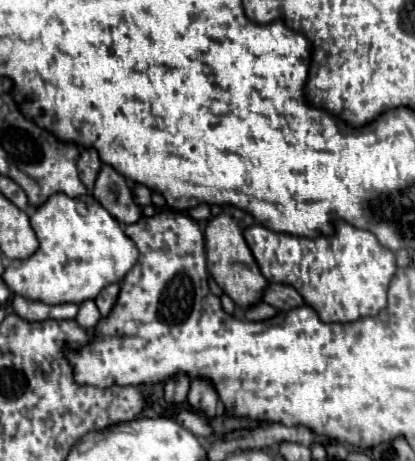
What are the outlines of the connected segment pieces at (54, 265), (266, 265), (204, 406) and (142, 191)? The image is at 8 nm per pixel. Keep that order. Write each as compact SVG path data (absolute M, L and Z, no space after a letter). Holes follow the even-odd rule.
M54 194L32 210L30 224L40 242L38 250L26 260L12 260L4 270L4 282L10 292L26 300L44 304L80 304L84 300L94 300L108 284L120 282L138 260L138 248L124 234L122 224L90 194L76 200L66 194ZM80 200L88 206L86 216L76 212L76 202Z
M342 220L332 226L336 228L332 236L298 240L294 236L276 234L260 224L254 224L244 230L244 238L264 278L268 282L294 286L304 302L312 306L318 312L320 320L326 324L354 322L360 318L376 316L382 308L386 308L388 284L396 272L394 252L380 246L376 236L366 230L358 230L350 224L344 224ZM302 258L306 258L306 264Z
M192 380L188 392L188 406L194 412L212 418L216 414L216 402L218 402L218 394L208 380Z
M134 184L134 186L132 186L132 194L134 194L134 200L136 200L136 204L138 204L140 208L152 204L152 200L150 200L150 194L152 194L152 192L150 192L146 186Z

